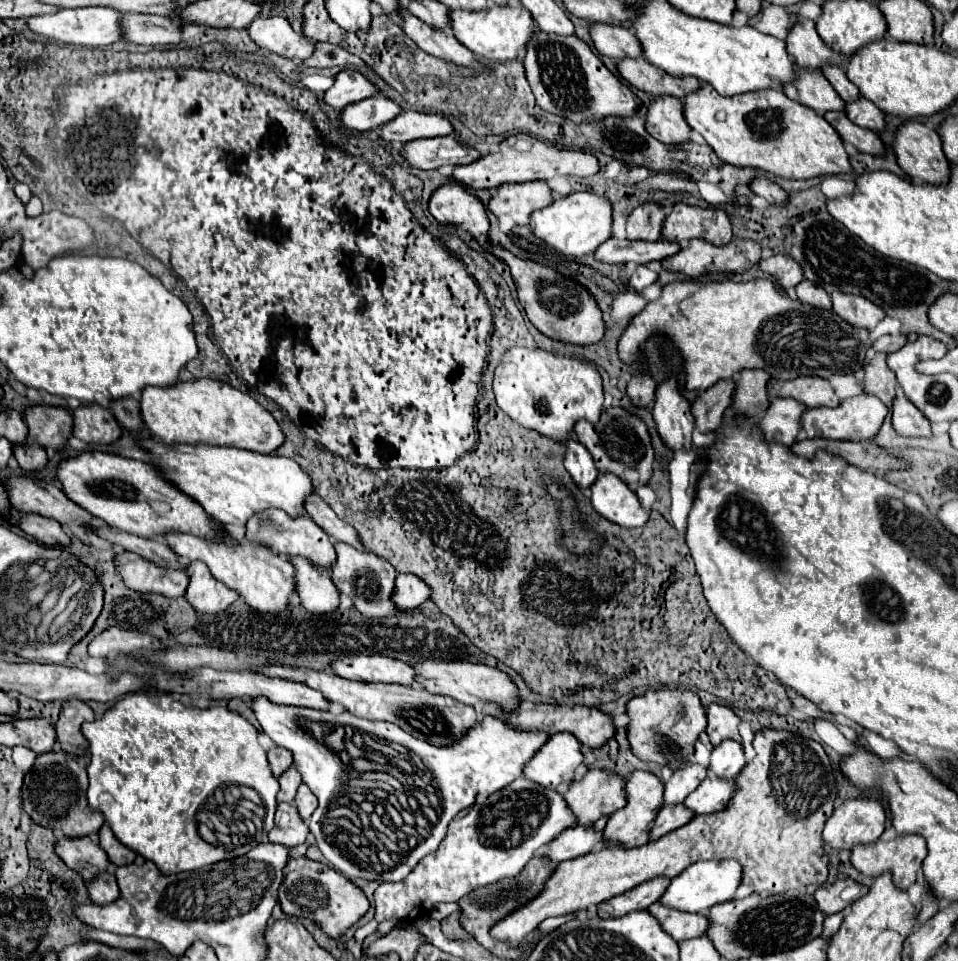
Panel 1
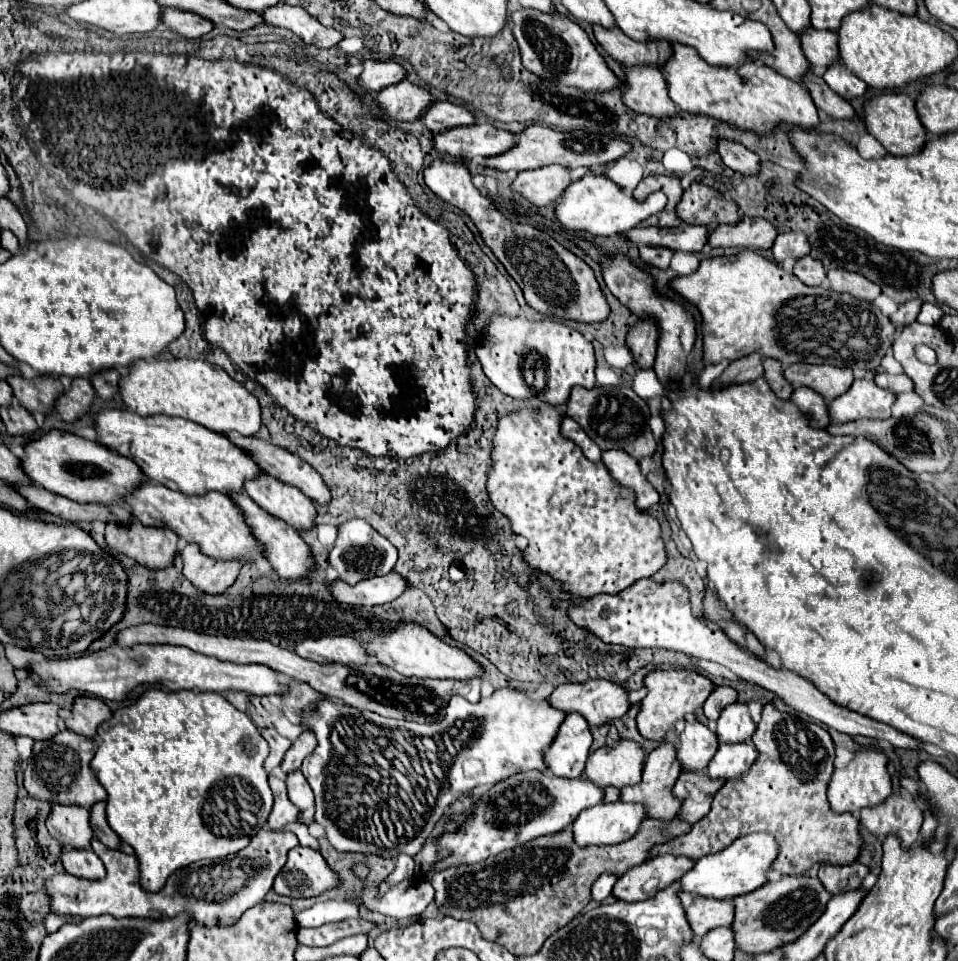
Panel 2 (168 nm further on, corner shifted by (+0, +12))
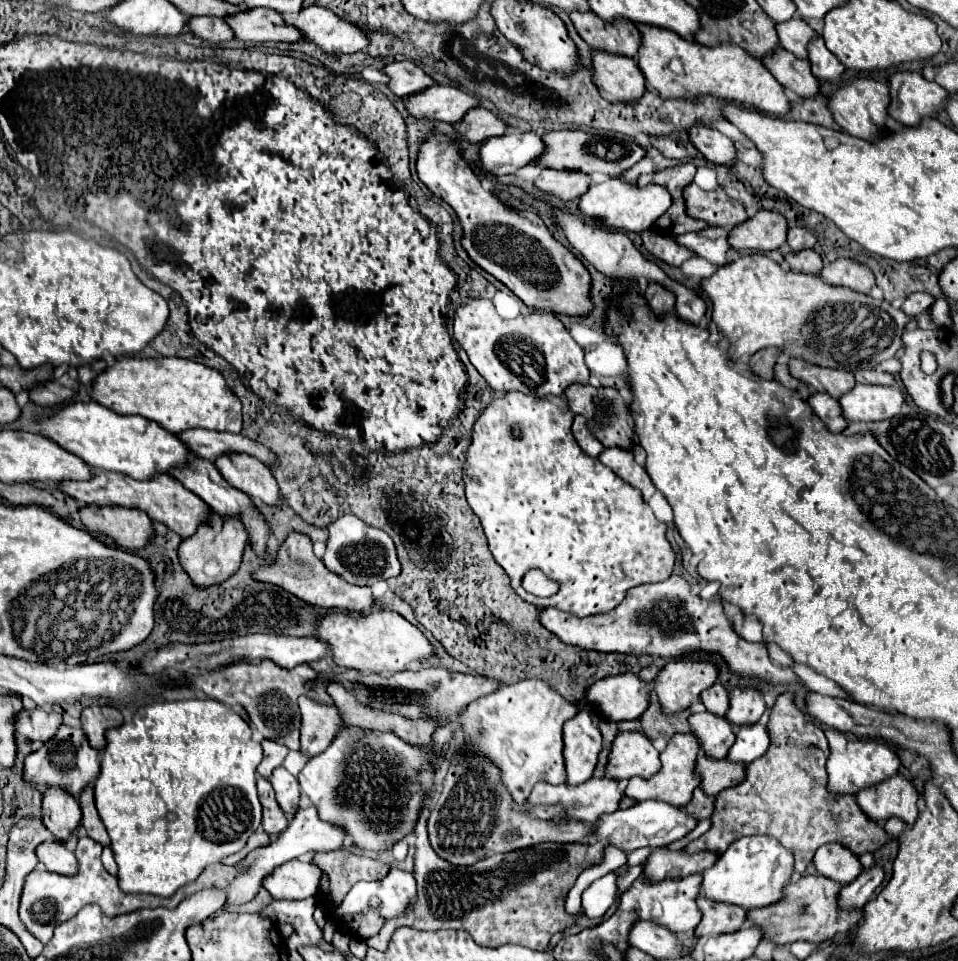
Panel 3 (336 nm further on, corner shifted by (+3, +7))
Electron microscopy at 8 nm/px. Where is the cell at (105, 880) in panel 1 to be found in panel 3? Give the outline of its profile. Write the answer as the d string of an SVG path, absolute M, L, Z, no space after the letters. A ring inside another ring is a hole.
M60 842L38 844L36 846L36 856L46 866L46 870L50 870L50 872L72 876L78 870L78 860L76 860L74 852L66 850L66 846L60 844Z

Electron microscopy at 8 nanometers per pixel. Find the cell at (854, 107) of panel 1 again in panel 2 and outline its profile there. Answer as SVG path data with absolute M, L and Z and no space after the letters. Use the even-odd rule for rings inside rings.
M835 65L835 67L829 67L825 73L823 73L823 79L825 83L841 97L845 99L855 99L855 97L865 97L867 93L867 85L865 81L861 81L859 77L855 77L853 73L849 73L845 69L845 65Z

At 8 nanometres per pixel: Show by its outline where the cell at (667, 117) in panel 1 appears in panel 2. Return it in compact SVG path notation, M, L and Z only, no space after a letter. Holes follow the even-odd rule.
M627 67L625 83L625 105L641 115L655 115L663 119L675 115L677 107L669 97L667 81L657 67Z

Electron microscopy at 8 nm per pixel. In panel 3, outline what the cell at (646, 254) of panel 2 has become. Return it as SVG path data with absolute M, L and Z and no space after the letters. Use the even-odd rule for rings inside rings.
M646 230L642 234L642 240L650 254L654 254L656 258L660 258L672 266L680 266L682 262L686 262L688 258L694 256L692 252L688 252L688 248L680 248L680 244L676 244L676 240L672 240L670 236L656 234L654 230Z

